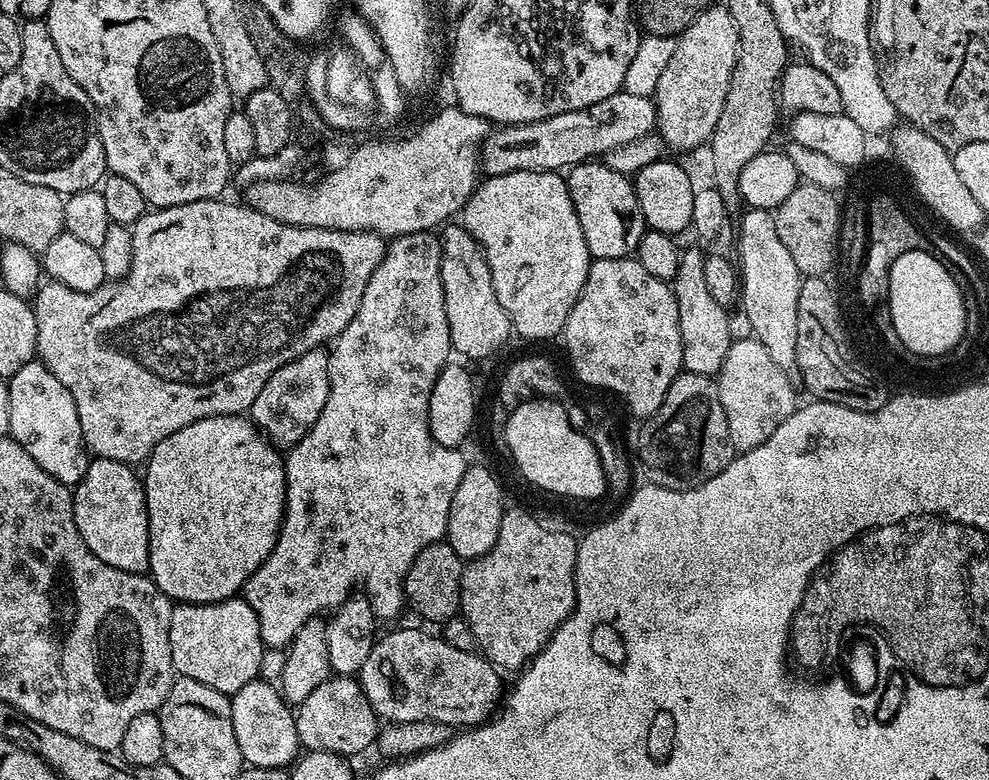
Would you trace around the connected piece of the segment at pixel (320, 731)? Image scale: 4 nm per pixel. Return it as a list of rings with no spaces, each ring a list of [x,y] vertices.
[[[356,676],[328,677],[318,690],[314,690],[295,709],[296,729],[301,749],[309,752],[329,752],[345,758],[353,758],[359,752],[377,743],[382,731],[381,721],[370,706]]]

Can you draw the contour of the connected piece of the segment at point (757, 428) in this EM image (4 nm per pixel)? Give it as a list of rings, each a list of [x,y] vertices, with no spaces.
[[[755,338],[748,340],[733,339],[730,350],[726,350],[726,362],[722,362],[718,375],[715,377],[718,386],[718,398],[722,402],[722,410],[726,410],[726,426],[730,430],[730,442],[736,447],[737,453],[754,450],[754,446],[762,446],[790,414],[794,414],[798,407],[796,392],[792,389],[792,378],[789,373],[782,371],[778,362],[770,358],[770,350],[762,346],[762,342]]]

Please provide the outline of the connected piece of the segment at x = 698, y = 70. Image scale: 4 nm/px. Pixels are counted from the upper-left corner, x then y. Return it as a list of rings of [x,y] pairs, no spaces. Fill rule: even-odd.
[[[720,2],[702,10],[676,40],[674,58],[670,58],[654,93],[656,128],[669,149],[688,152],[711,141],[712,131],[722,115],[722,105],[726,103],[726,90],[730,90],[730,78],[739,53],[738,26],[734,26],[730,10]]]

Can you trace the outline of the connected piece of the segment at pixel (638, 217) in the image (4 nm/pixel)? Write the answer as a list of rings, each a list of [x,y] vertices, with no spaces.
[[[602,162],[574,164],[567,169],[566,179],[570,202],[574,202],[578,226],[582,226],[582,238],[586,238],[586,246],[592,259],[632,256],[646,231],[633,181],[610,170],[610,166]]]

